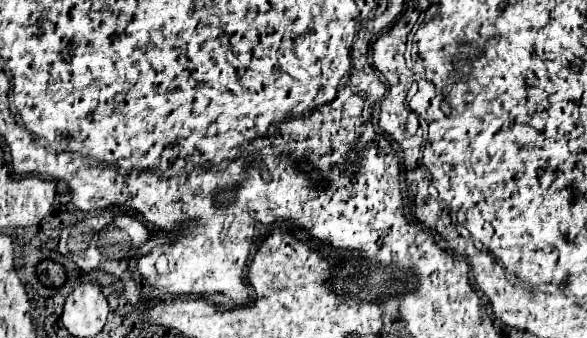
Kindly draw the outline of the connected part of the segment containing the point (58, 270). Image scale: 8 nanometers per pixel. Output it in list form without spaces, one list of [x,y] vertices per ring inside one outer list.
[[[44,259],[38,263],[36,267],[36,273],[38,273],[38,279],[42,285],[46,287],[60,287],[64,281],[66,281],[66,271],[60,263],[54,263],[50,259]]]

